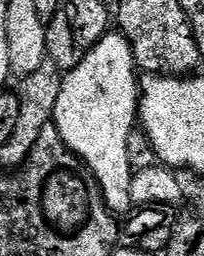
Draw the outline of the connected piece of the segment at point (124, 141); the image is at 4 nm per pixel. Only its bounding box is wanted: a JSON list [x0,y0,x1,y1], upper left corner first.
[54,31,142,193]

